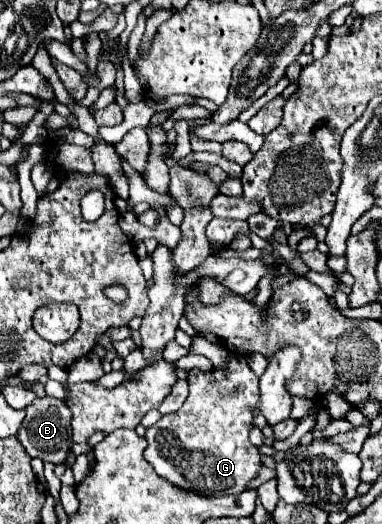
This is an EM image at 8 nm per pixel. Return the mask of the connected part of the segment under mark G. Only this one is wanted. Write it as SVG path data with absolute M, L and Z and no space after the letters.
M230 354L228 370L210 370L198 372L188 370L188 398L182 408L172 416L162 416L160 422L146 430L148 448L144 452L146 460L154 466L158 476L168 480L174 486L186 488L190 492L202 496L230 496L240 494L244 486L258 474L260 470L260 452L248 440L248 432L252 430L252 408L258 406L258 376L250 370L246 358Z

